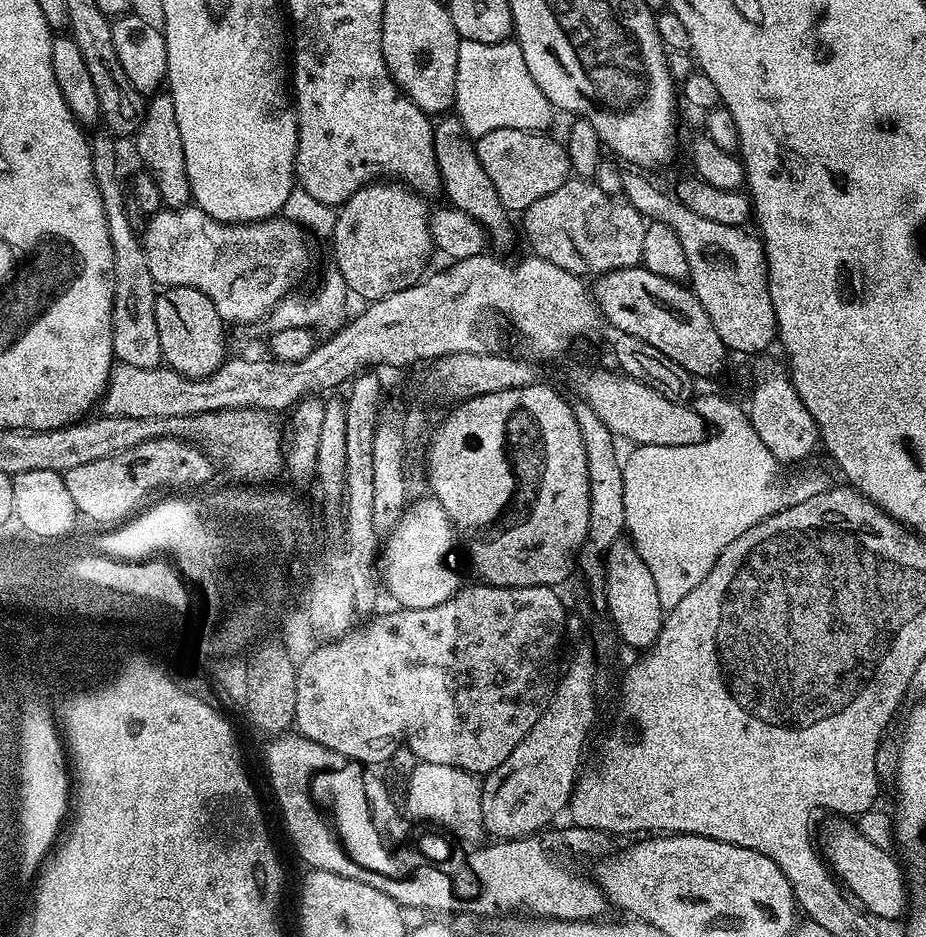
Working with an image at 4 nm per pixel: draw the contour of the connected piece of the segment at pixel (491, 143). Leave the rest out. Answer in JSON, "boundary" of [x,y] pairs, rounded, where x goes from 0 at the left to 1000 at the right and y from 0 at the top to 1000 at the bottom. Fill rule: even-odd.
{"boundary":[[[559,138],[530,139],[512,149],[514,162],[526,189],[533,194],[542,220],[550,227],[564,228],[581,211],[590,211],[616,191],[618,174],[612,157],[595,149],[586,140],[569,141]]]}

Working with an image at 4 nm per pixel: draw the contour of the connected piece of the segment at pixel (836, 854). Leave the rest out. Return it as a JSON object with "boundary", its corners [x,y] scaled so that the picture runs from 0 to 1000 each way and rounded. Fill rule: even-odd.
{"boundary":[[[898,873],[890,884],[888,907],[903,937],[919,955],[930,959],[933,972],[947,983],[968,982],[982,972],[983,948],[981,952],[981,943],[976,940],[971,920],[962,914],[960,906],[949,905],[940,899],[919,874]]]}

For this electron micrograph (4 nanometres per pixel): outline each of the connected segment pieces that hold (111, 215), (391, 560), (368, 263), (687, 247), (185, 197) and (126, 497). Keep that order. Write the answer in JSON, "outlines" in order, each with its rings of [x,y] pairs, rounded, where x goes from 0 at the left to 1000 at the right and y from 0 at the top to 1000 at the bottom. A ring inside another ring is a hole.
{"outlines":[[[[113,136],[103,138],[97,145],[99,176],[103,192],[110,208],[111,226],[114,228],[116,244],[119,248],[123,288],[121,289],[121,375],[129,386],[149,394],[174,392],[176,380],[171,360],[171,348],[166,338],[166,322],[171,315],[162,286],[158,281],[154,257],[143,241],[136,216],[136,203],[132,201],[127,186],[127,160],[124,144]]],[[[442,541],[420,567],[424,567],[420,576],[413,581],[414,593],[417,587],[413,628],[429,640],[432,649],[460,651],[460,647],[473,647],[499,626],[496,613],[484,603],[484,592],[492,581],[492,572],[495,576],[494,565],[474,541],[465,541]]],[[[415,190],[391,199],[373,218],[366,219],[356,249],[359,273],[363,276],[361,286],[368,290],[381,317],[390,316],[393,322],[411,320],[417,314],[430,314],[430,309],[447,305],[463,289],[462,272],[469,269],[469,261],[462,240],[462,218],[459,210],[440,196]]],[[[687,179],[672,182],[671,201],[674,211],[698,235],[719,239],[729,245],[737,267],[740,268],[744,304],[771,345],[771,352],[775,354],[783,372],[809,380],[826,377],[830,372],[828,370],[839,362],[839,342],[836,339],[836,327],[832,318],[829,276],[824,257],[815,249],[810,250],[805,242],[778,239],[752,228],[725,206],[721,208],[715,205],[697,188],[694,182]]],[[[174,96],[159,108],[151,138],[145,143],[147,162],[159,184],[171,194],[173,212],[183,222],[200,221],[207,213],[205,190],[201,190],[201,160],[197,160],[197,143],[192,140],[192,122],[188,122],[188,109],[180,97]]],[[[173,465],[170,467],[170,470],[159,470],[158,472],[153,472],[149,476],[138,478],[134,482],[123,485],[119,489],[106,489],[106,493],[93,493],[90,495],[90,497],[80,497],[80,502],[71,502],[67,507],[69,513],[71,514],[71,523],[73,524],[73,526],[76,526],[76,531],[80,531],[80,540],[82,541],[83,547],[85,547],[85,550],[90,552],[90,554],[92,551],[93,554],[100,555],[100,557],[104,558],[104,561],[125,561],[131,557],[137,556],[139,553],[147,551],[147,549],[157,541],[158,535],[156,535],[156,533],[158,533],[159,529],[163,527],[163,525],[173,525],[176,523],[176,521],[184,521],[179,523],[215,522],[215,517],[220,517],[225,511],[228,510],[229,498],[231,498],[230,492],[227,490],[225,483],[221,482],[219,478],[202,470],[191,470],[188,465]]]]}

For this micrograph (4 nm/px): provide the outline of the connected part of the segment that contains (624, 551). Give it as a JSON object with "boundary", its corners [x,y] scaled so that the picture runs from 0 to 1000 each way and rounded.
{"boundary":[[[671,574],[665,576],[663,583],[659,583],[659,587],[653,591],[652,607],[652,637],[657,644],[656,656],[661,656],[660,669],[667,676],[668,682],[675,683],[680,691],[691,692],[690,694],[703,692],[717,666],[719,650],[715,642],[711,642],[711,625],[706,625],[702,604],[693,600],[693,591],[689,591],[681,575]]]}

